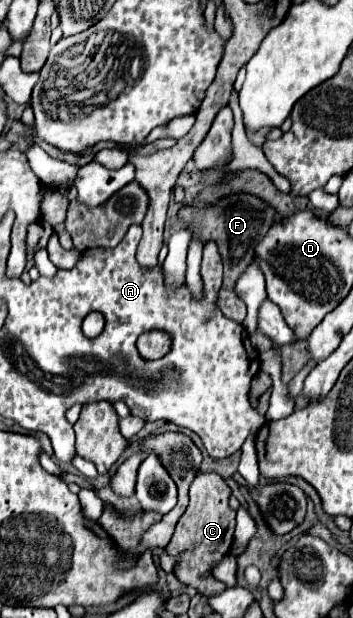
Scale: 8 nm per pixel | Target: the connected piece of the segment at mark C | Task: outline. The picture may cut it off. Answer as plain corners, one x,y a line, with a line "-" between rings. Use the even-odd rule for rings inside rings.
199,472
197,478
191,484
189,496
191,502
181,516
181,520
175,526
173,538
167,544
165,552
169,556
175,556
175,576
183,582
193,586
199,594
211,596
217,592
223,592
227,586
211,574
211,570
221,562
225,556
225,550
231,550
233,544
233,530
235,530
235,510
229,508
229,494
231,488
225,484
225,480
215,472

